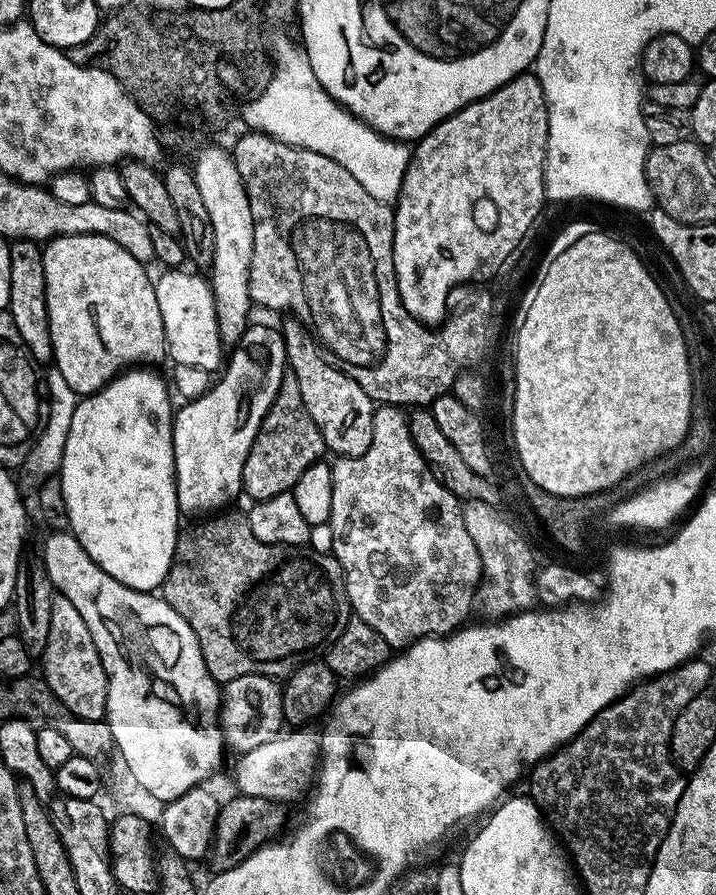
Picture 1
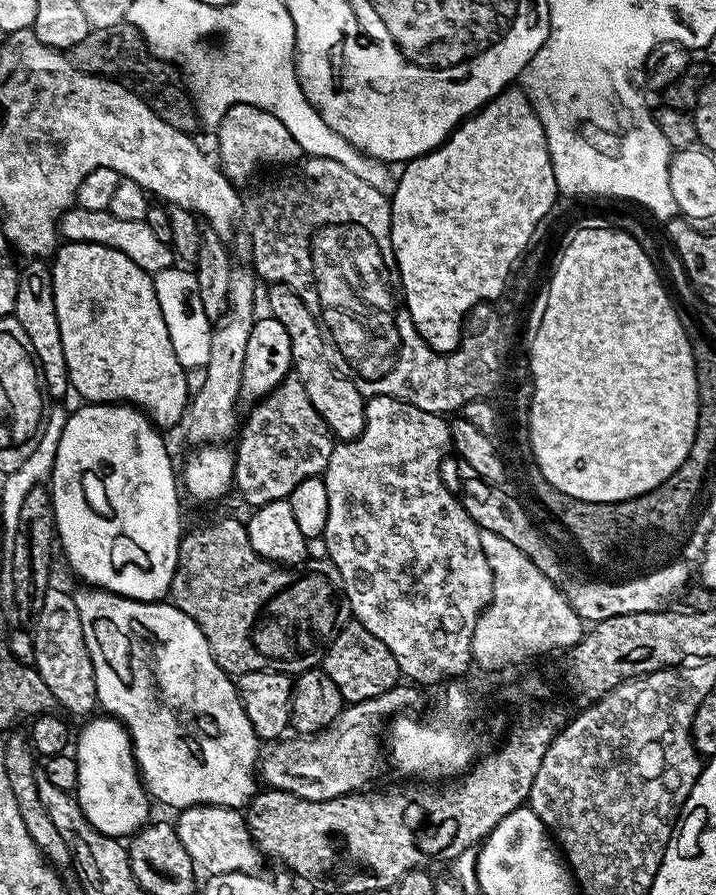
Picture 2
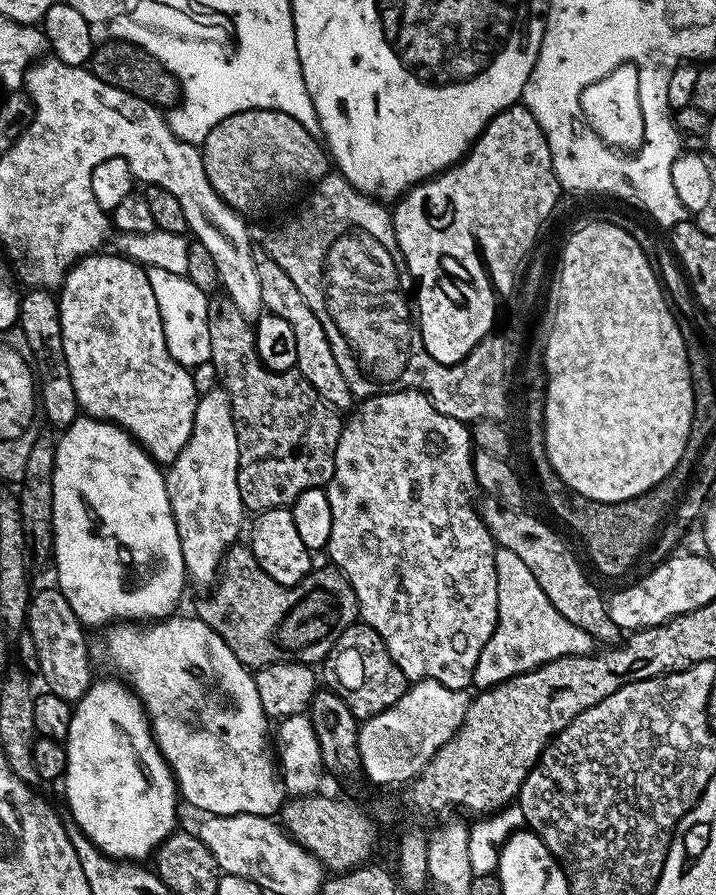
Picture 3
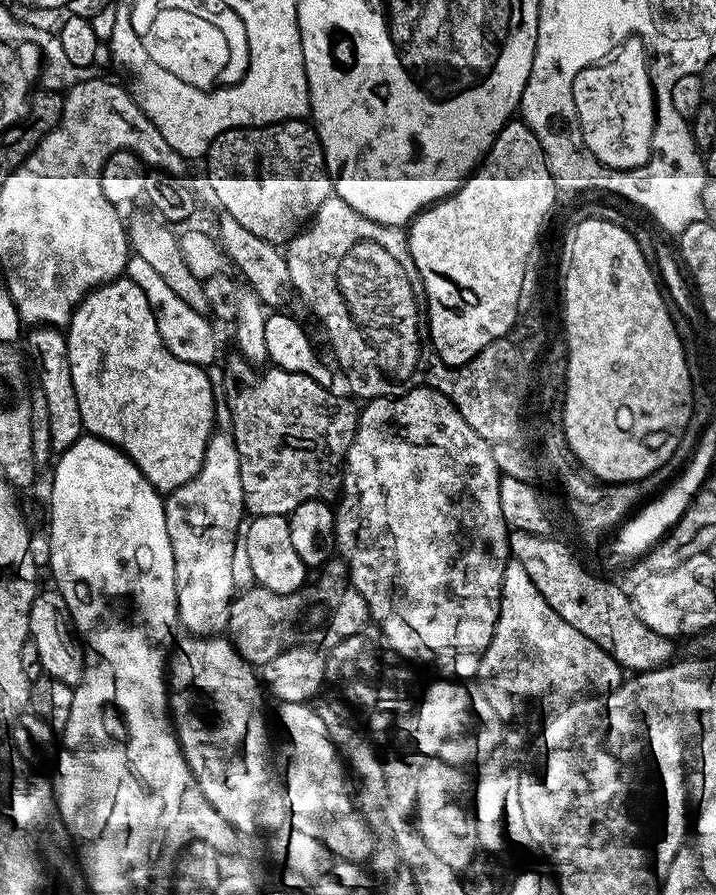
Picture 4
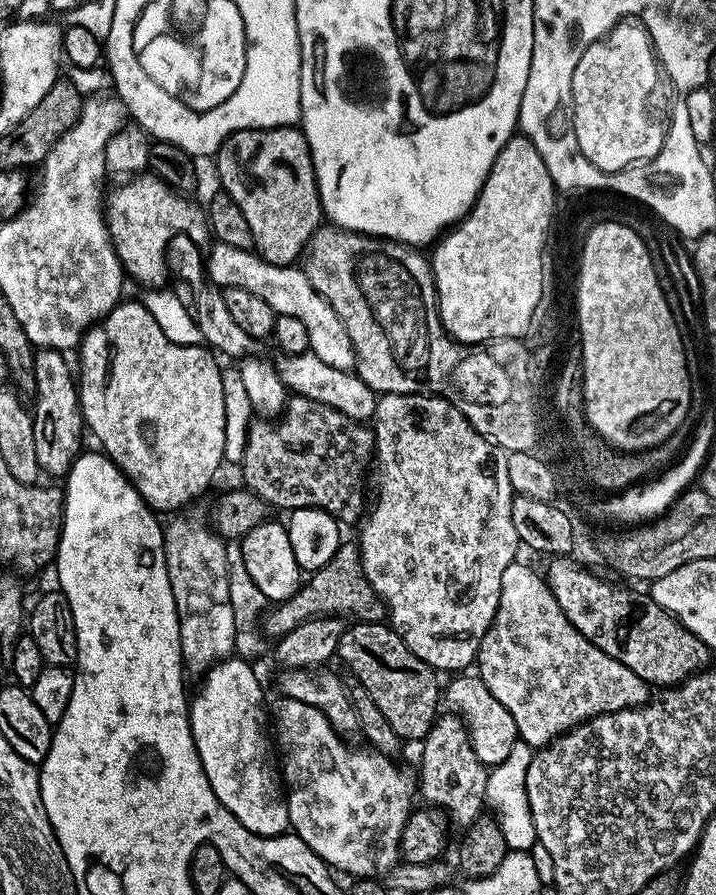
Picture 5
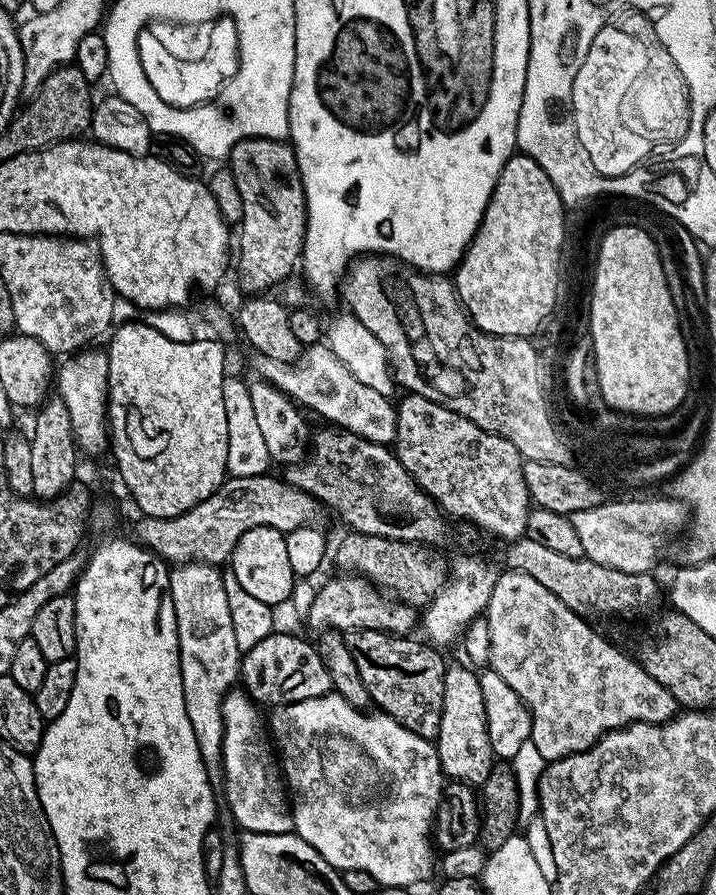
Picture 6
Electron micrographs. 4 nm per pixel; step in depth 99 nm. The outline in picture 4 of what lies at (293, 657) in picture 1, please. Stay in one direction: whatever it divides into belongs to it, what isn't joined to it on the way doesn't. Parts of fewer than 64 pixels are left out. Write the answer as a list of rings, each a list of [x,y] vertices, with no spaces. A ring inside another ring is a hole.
[[[343,559],[329,560],[315,576],[316,580],[309,579],[290,594],[251,586],[233,599],[226,636],[247,664],[262,666],[270,662],[270,658],[282,654],[282,650],[290,650],[299,644],[331,646],[365,631],[364,599],[348,577],[348,566]]]

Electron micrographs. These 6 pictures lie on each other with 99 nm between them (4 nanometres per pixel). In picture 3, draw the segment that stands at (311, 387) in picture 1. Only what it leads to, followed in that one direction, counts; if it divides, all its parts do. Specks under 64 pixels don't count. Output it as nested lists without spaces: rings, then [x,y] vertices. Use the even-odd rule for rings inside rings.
[[[266,254],[257,255],[256,269],[265,309],[273,316],[286,318],[286,322],[290,322],[290,330],[294,330],[298,349],[295,371],[304,375],[306,382],[310,382],[310,386],[318,390],[318,394],[327,404],[337,410],[345,410],[344,408],[348,407],[351,409],[354,394],[346,378],[342,378],[342,370],[338,370],[338,361],[334,358],[334,350],[330,350],[330,340],[326,338],[326,330],[322,330],[322,322],[318,322],[318,314],[310,310],[306,298],[302,298],[298,286],[294,286],[294,281],[290,279],[290,274],[286,274],[286,270],[282,270],[282,266],[274,262],[274,258]]]

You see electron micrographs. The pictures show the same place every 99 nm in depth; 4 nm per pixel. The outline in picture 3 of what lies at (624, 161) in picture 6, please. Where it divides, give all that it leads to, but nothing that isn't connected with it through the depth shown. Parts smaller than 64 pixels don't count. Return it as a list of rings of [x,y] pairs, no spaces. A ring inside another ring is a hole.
[[[623,63],[598,82],[590,83],[579,96],[581,115],[587,127],[598,133],[599,138],[609,147],[624,152],[634,152],[644,141],[644,111],[640,104],[639,65]]]

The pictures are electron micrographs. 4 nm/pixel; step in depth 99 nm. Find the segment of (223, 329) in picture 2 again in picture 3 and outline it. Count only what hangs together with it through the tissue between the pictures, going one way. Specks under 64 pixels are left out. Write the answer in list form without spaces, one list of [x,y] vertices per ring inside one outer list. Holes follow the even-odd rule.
[[[223,386],[203,393],[196,401],[194,414],[194,430],[190,434],[190,442],[178,454],[178,458],[166,468],[166,483],[170,510],[174,518],[174,526],[178,530],[178,542],[182,546],[182,562],[189,581],[196,584],[215,585],[220,571],[220,562],[228,549],[237,543],[240,523],[246,517],[246,509],[242,502],[242,494],[238,494],[238,434],[234,430],[234,418],[228,392]]]

